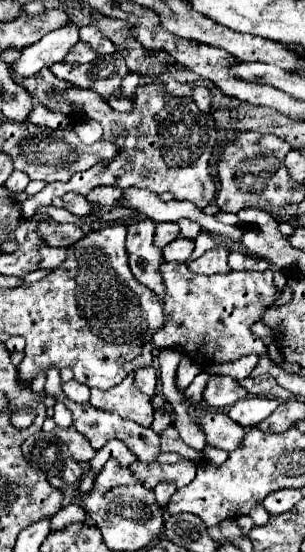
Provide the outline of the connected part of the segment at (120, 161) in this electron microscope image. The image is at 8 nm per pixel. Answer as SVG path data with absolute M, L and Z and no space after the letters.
M160 81L142 83L136 89L136 109L130 113L114 111L106 99L102 95L94 95L94 91L70 87L70 91L66 91L66 103L96 119L104 127L102 139L116 143L118 153L112 161L98 161L92 169L76 173L68 183L46 185L40 193L22 203L22 215L30 219L36 215L36 209L52 205L52 199L56 197L62 197L68 191L86 195L98 185L170 191L178 201L192 201L196 207L204 209L216 195L216 185L208 171L212 149L218 139L214 117L202 113L190 97L172 97L162 87L164 85Z

